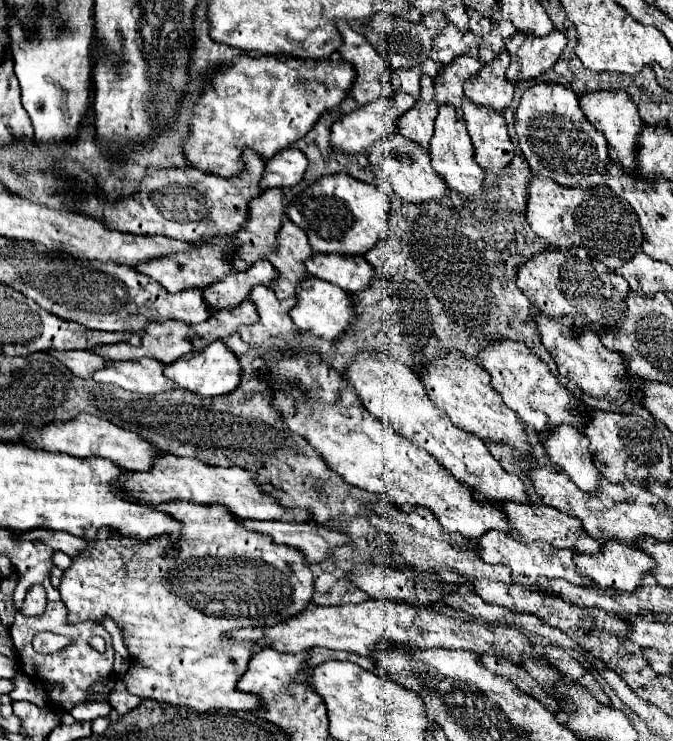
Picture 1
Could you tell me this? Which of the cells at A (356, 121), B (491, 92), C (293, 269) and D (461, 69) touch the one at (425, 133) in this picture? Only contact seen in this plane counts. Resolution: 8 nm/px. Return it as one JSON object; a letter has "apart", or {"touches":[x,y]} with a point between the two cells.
{"A":{"touches":[402,114]},"B":"apart","C":"apart","D":{"touches":[433,92]}}

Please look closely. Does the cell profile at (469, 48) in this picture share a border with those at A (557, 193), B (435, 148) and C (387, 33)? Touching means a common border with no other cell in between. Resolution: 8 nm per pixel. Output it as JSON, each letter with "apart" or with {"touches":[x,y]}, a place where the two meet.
{"A":"apart","B":"apart","C":{"touches":[434,37]}}

